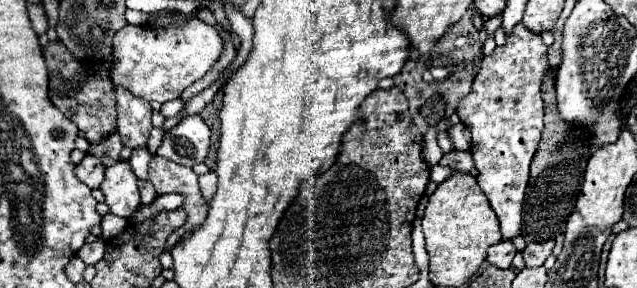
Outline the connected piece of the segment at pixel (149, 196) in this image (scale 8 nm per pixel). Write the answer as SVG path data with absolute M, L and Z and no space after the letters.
M139 180L137 186L141 192L141 204L151 204L157 198L157 192L155 192L153 184L149 184L149 180Z

